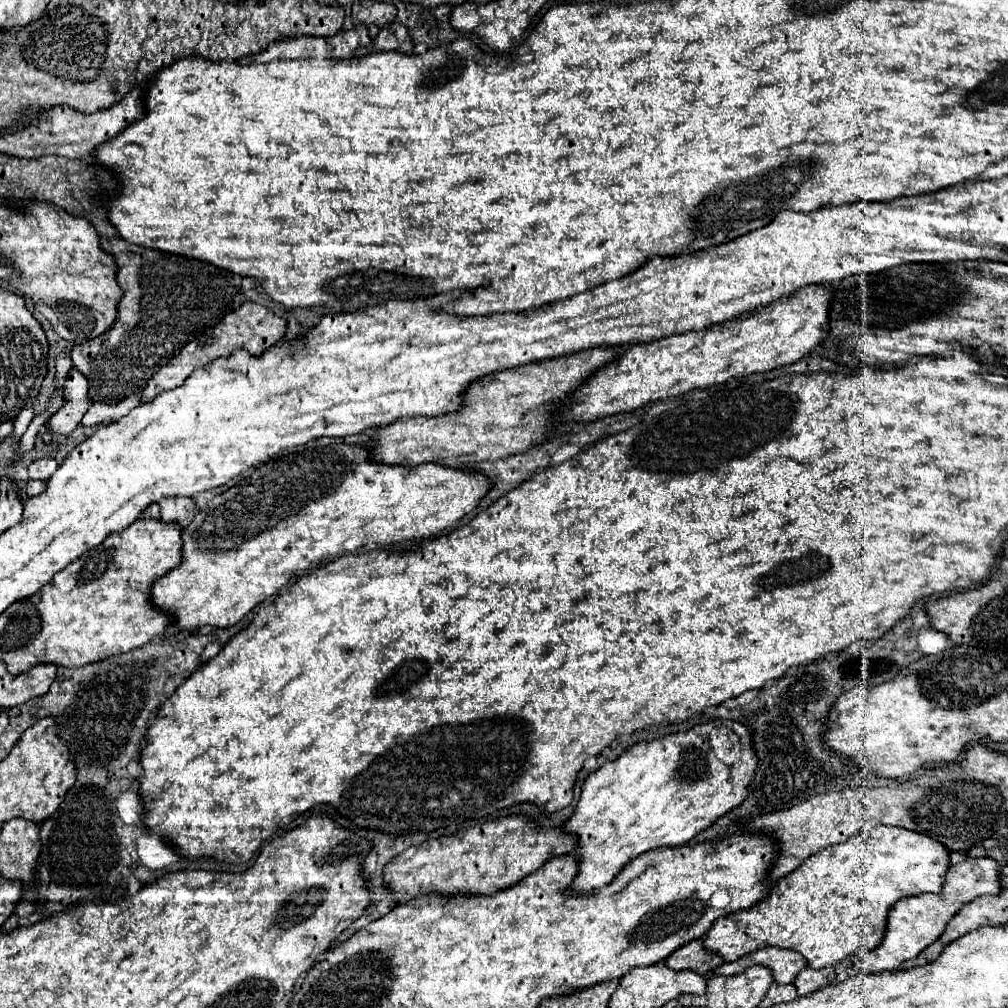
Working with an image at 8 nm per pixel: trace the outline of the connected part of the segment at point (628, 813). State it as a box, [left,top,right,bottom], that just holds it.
[565,719,757,893]

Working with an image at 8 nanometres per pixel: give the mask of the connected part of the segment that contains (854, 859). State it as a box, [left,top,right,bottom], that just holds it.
[703,825,951,985]

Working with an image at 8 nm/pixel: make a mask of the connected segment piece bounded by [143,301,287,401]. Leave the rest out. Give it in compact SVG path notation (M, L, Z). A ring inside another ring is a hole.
M245 301L239 309L229 311L221 321L219 321L219 329L217 333L213 333L211 337L203 339L203 341L191 341L187 343L167 365L163 365L149 381L147 387L143 389L143 401L151 401L155 395L175 389L179 387L195 369L211 363L217 357L227 357L231 355L235 349L247 349L251 355L261 355L265 349L269 349L271 345L275 345L287 331L287 321L277 317L273 311L269 311L263 305L257 305L253 301Z

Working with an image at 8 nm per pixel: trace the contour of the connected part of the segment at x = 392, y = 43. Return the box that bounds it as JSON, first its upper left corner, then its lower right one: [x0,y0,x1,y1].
[373,23,413,55]

